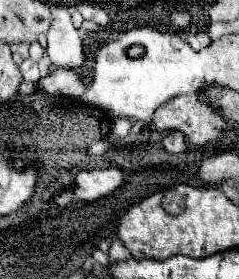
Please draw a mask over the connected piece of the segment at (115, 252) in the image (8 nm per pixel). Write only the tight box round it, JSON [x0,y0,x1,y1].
[109,239,131,263]

